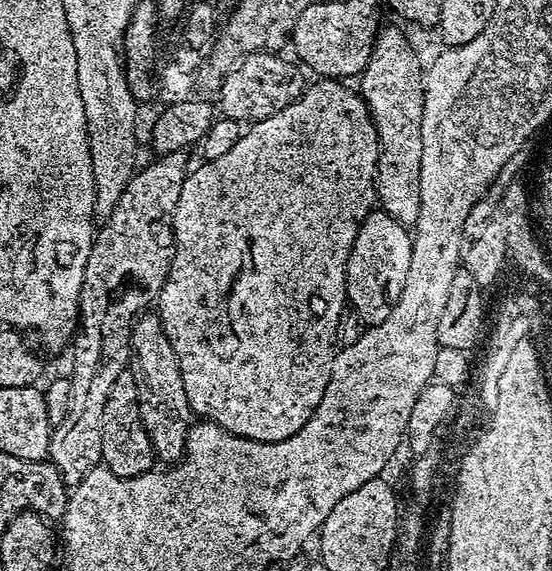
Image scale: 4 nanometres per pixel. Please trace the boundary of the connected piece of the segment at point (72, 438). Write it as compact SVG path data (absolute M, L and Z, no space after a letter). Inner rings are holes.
M178 152L160 156L153 164L145 168L143 165L130 178L126 190L122 190L122 198L118 198L118 206L114 206L110 218L99 225L92 241L90 258L86 258L80 319L70 341L73 400L62 424L52 429L47 454L47 459L69 486L80 484L88 471L102 461L104 396L110 394L114 378L129 367L132 324L164 289L176 249L172 215L190 171L189 165L184 165L184 158Z

